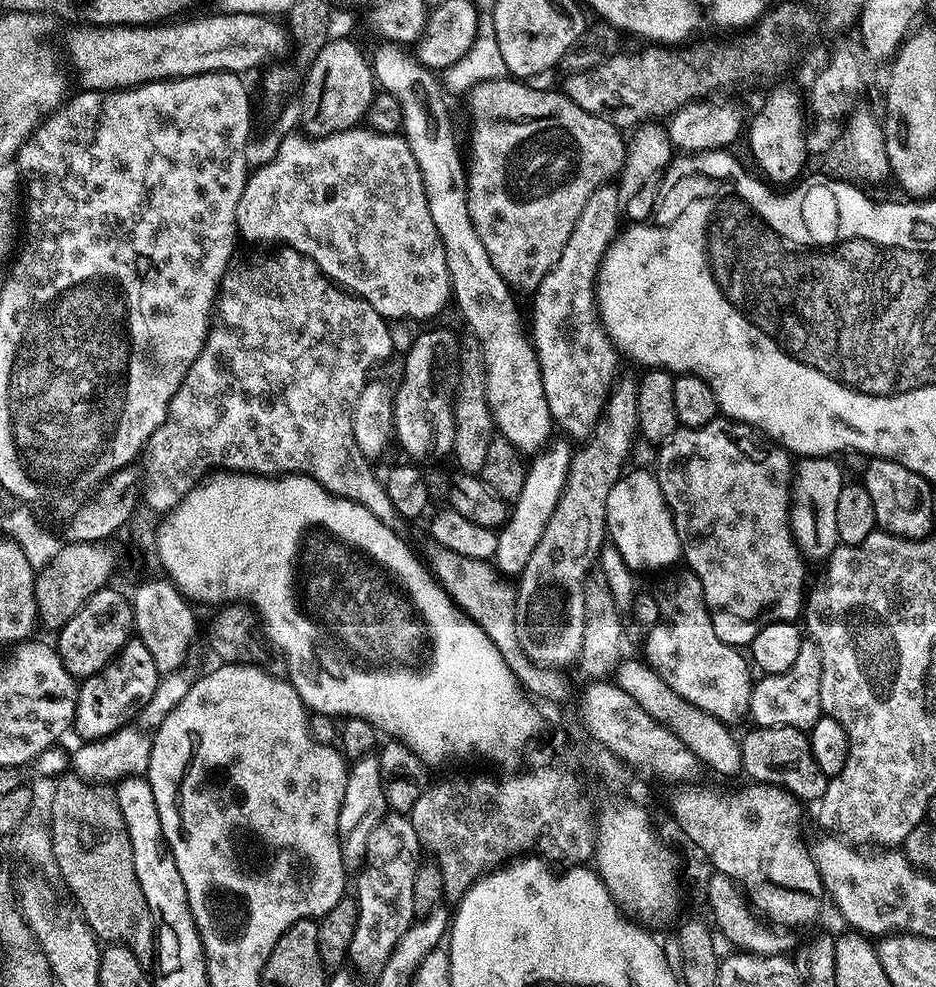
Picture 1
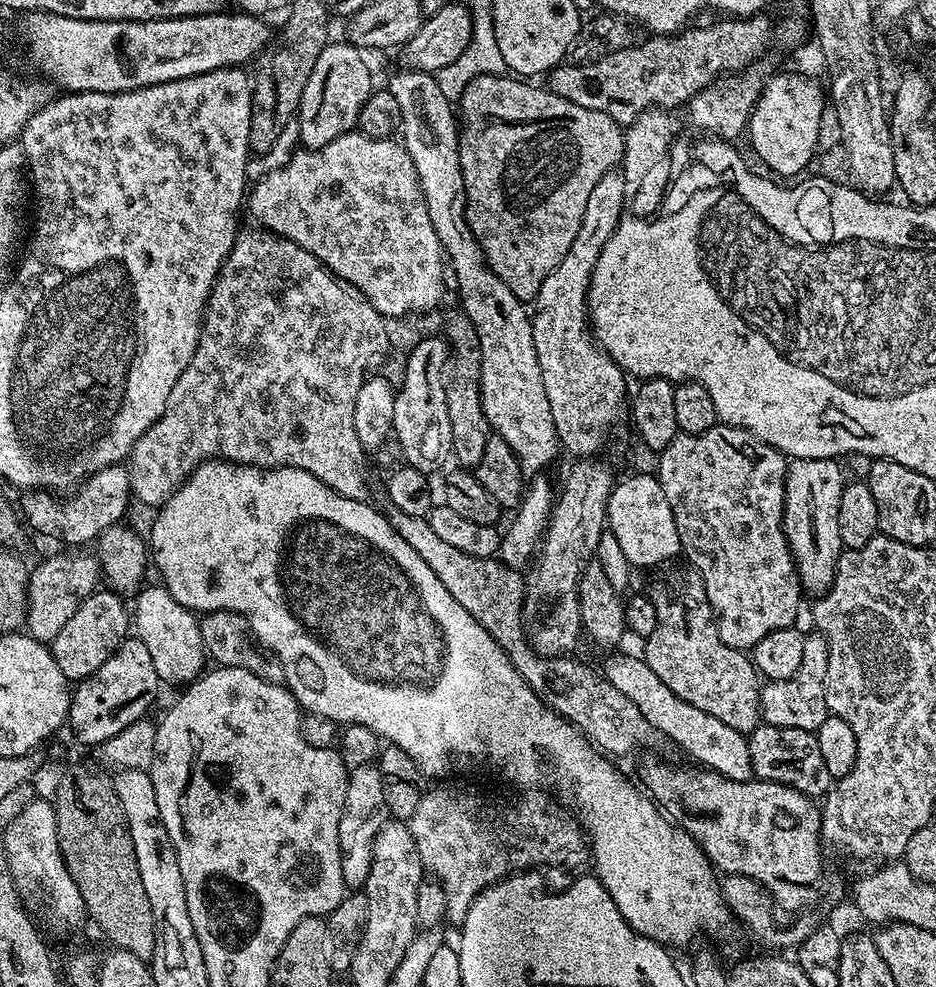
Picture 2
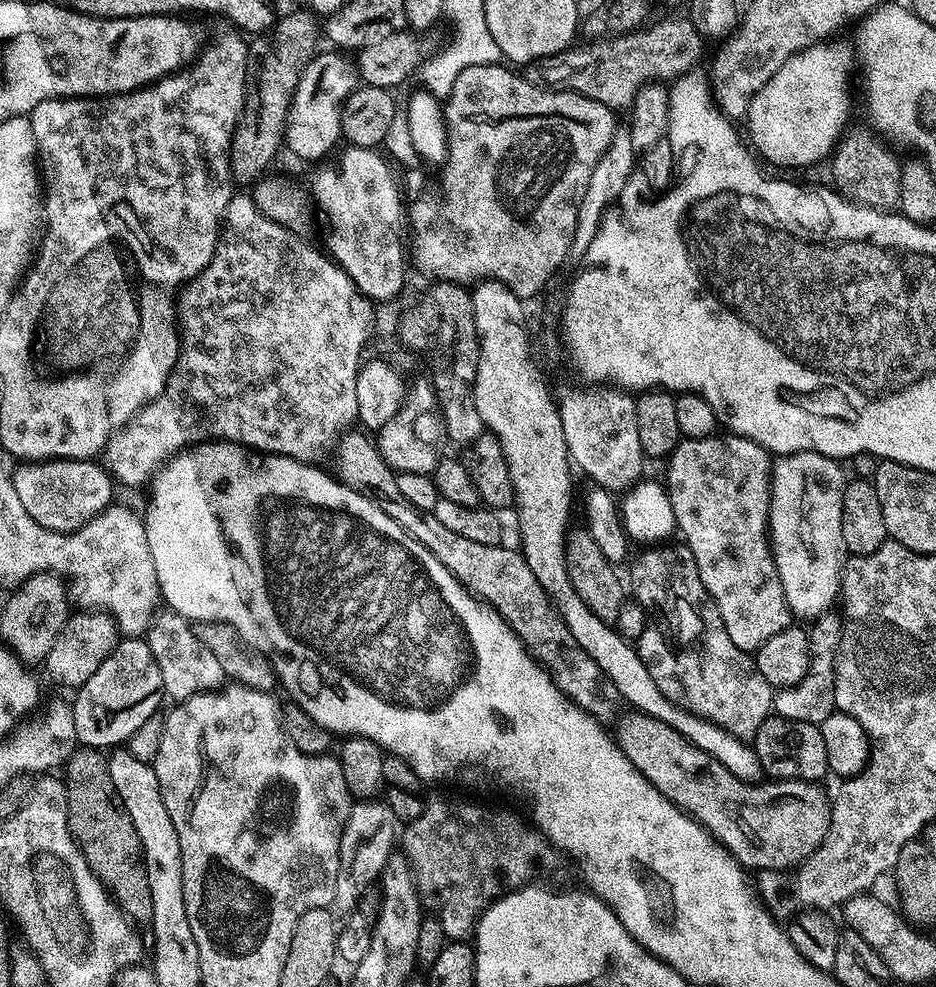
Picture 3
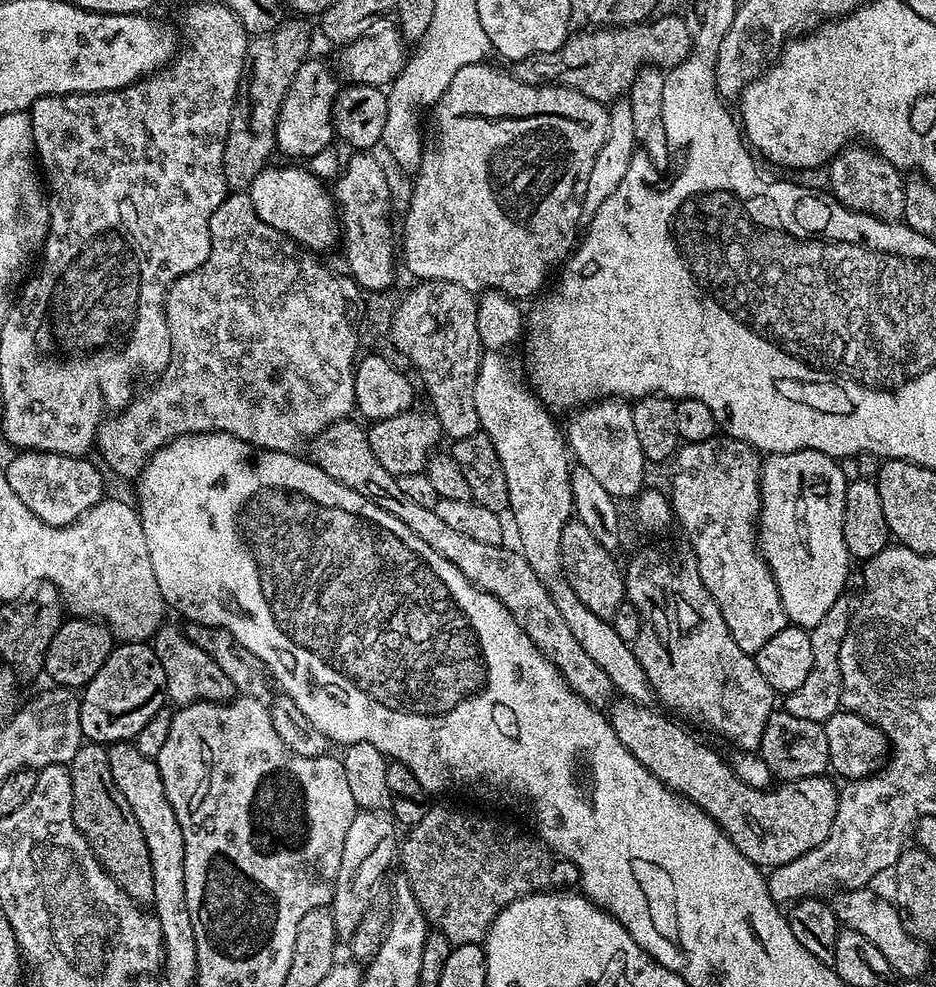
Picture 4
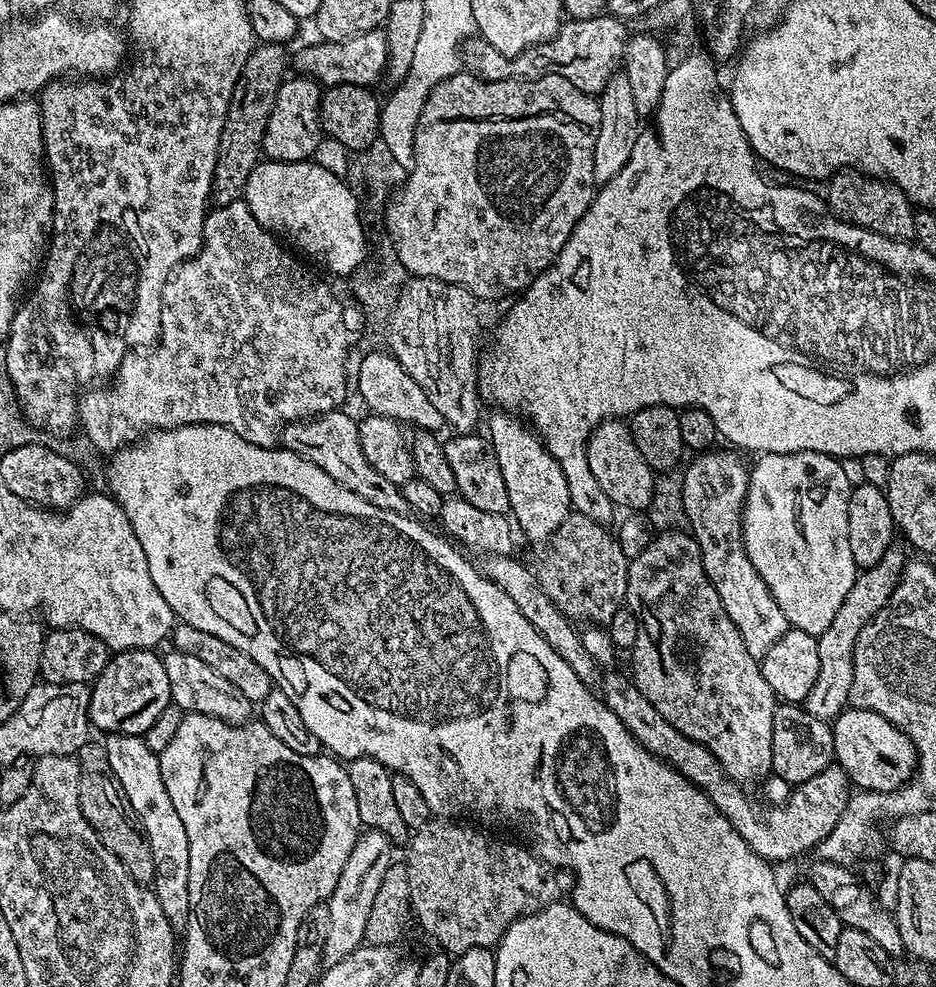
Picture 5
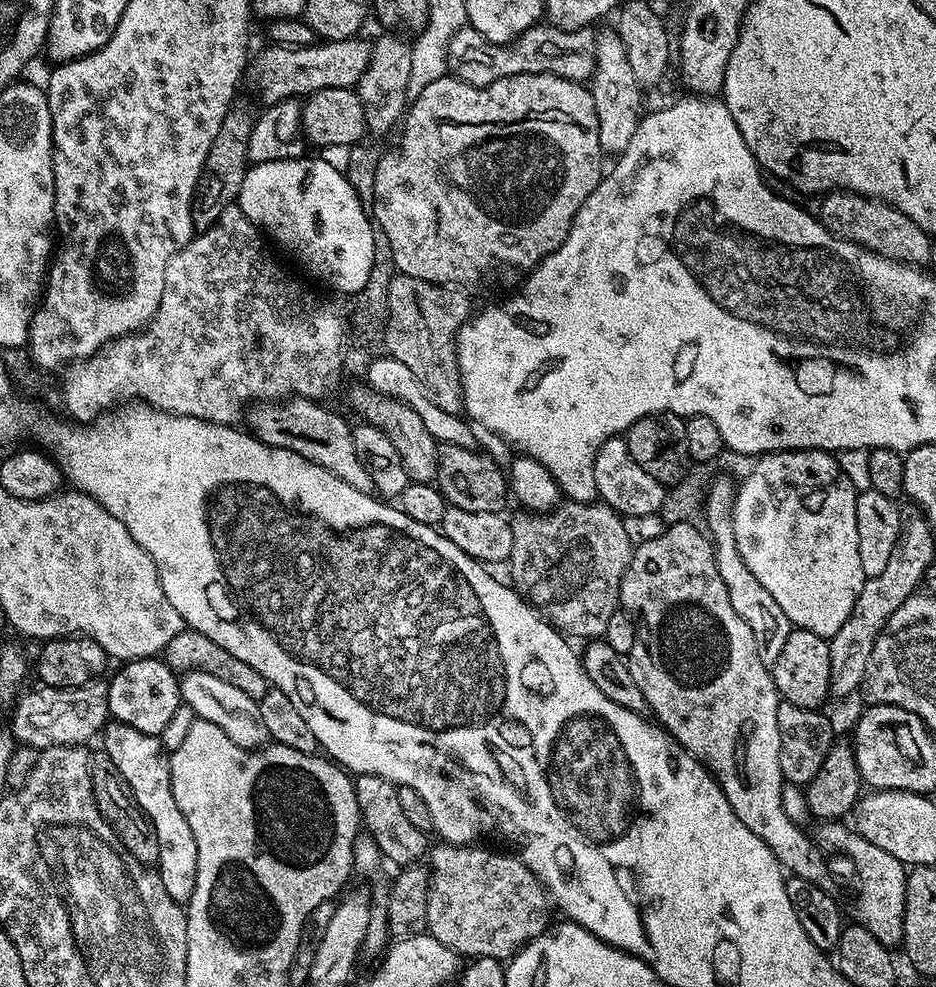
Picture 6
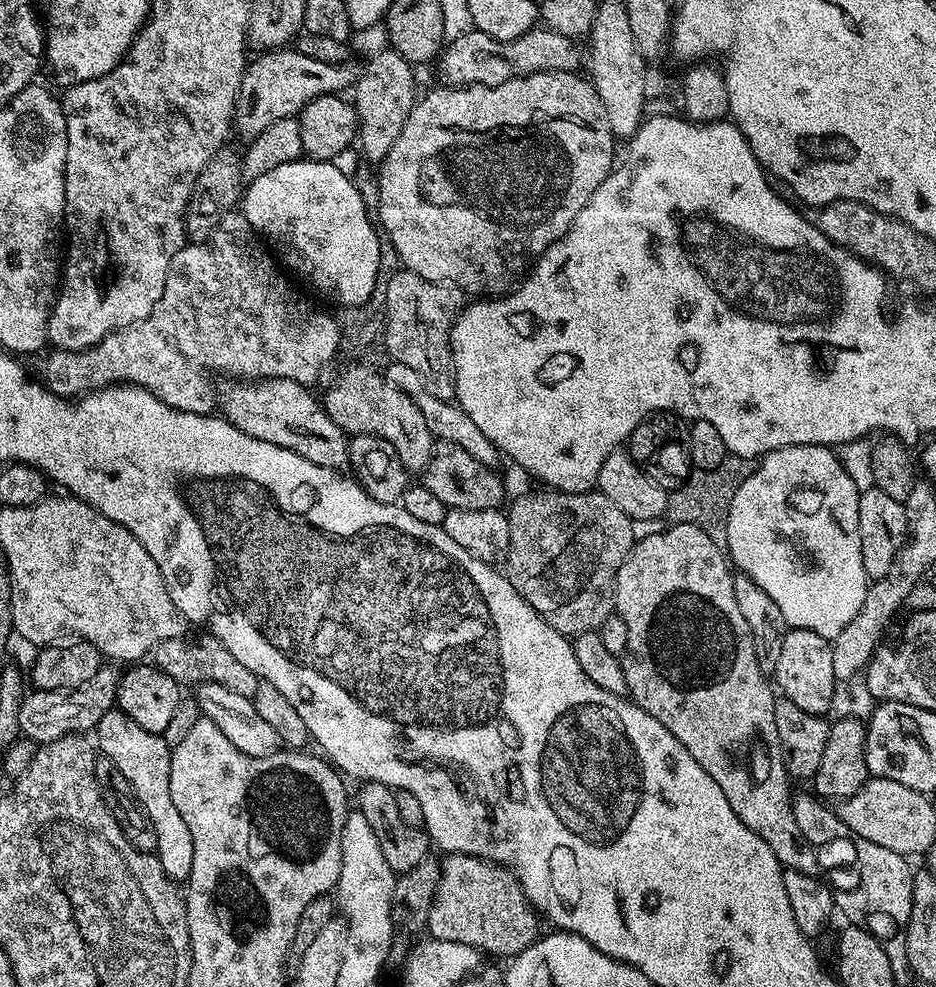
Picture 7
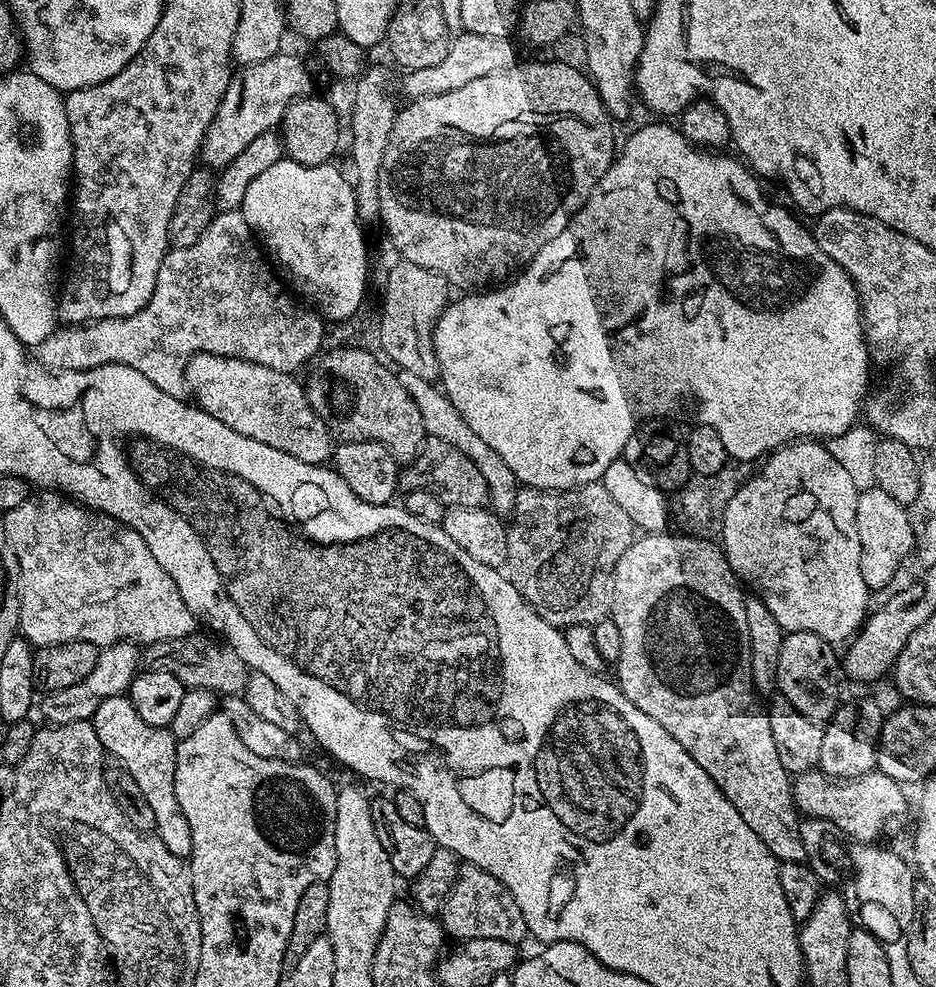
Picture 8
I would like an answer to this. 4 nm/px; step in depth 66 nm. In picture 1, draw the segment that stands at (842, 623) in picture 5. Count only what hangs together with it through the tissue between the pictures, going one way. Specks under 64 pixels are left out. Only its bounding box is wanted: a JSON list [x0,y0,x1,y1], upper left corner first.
[748,642,821,730]

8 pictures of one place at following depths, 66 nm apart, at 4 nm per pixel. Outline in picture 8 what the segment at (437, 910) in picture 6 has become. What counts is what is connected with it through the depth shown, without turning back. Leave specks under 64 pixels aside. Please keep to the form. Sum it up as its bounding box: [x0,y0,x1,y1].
[442,864,529,945]

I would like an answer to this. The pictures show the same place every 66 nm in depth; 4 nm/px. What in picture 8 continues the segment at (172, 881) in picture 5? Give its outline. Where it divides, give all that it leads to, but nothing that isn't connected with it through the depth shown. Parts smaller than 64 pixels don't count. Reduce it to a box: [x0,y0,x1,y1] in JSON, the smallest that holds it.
[91,695,192,858]

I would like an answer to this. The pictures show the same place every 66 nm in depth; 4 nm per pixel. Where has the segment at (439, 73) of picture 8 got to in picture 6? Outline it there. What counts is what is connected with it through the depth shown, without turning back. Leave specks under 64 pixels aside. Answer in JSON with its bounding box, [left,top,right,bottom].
[447,22,597,88]

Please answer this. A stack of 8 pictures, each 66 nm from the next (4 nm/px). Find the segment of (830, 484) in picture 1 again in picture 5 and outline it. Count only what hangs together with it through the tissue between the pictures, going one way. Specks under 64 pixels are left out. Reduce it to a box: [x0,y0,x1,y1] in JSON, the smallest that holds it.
[742,452,858,638]

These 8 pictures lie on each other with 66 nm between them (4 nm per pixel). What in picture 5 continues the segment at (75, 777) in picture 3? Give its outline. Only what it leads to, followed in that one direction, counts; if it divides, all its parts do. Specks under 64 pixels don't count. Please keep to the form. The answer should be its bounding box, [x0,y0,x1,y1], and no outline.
[78,738,154,886]

